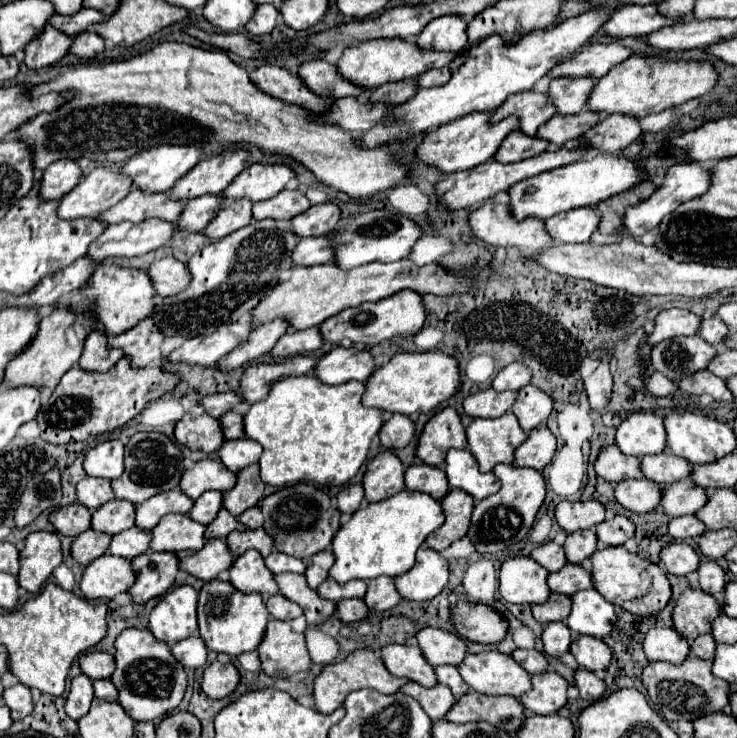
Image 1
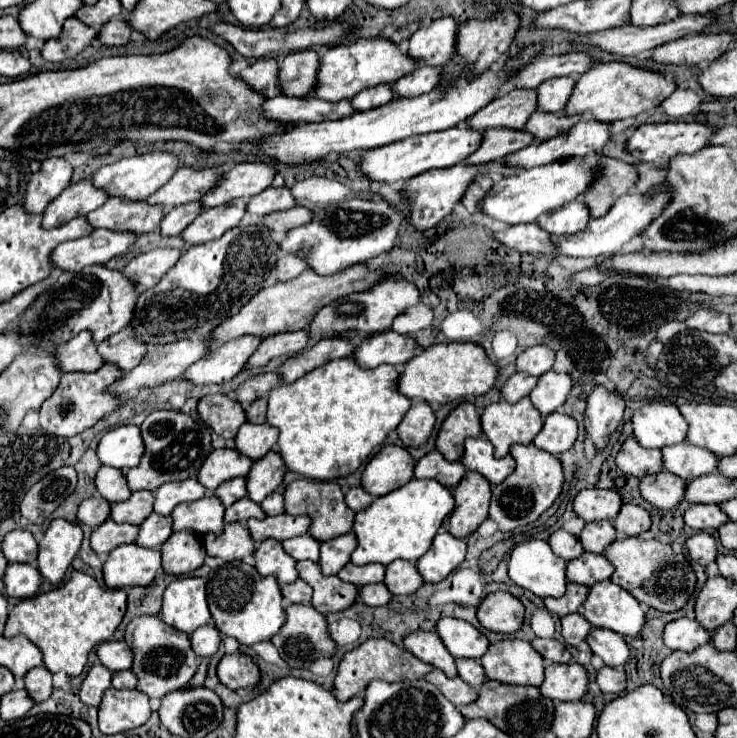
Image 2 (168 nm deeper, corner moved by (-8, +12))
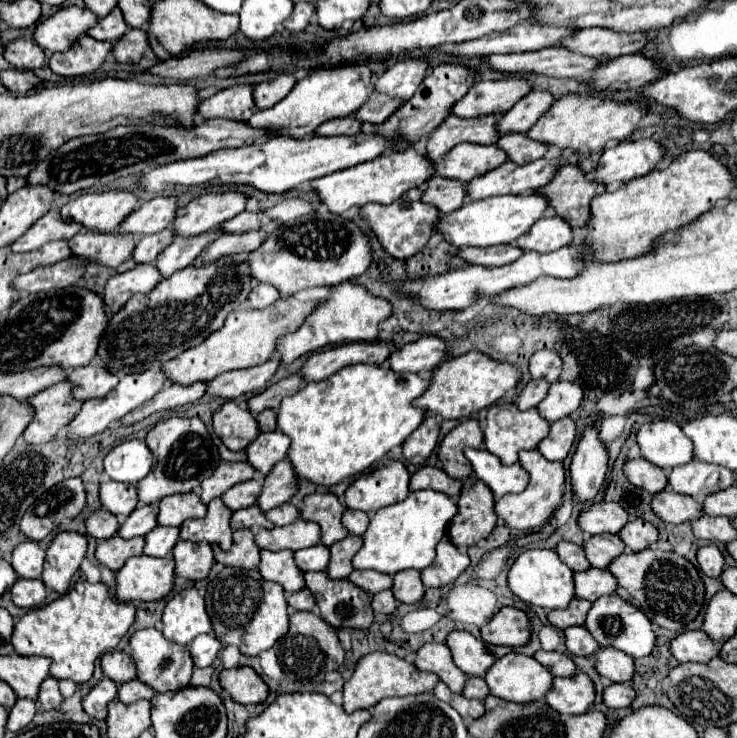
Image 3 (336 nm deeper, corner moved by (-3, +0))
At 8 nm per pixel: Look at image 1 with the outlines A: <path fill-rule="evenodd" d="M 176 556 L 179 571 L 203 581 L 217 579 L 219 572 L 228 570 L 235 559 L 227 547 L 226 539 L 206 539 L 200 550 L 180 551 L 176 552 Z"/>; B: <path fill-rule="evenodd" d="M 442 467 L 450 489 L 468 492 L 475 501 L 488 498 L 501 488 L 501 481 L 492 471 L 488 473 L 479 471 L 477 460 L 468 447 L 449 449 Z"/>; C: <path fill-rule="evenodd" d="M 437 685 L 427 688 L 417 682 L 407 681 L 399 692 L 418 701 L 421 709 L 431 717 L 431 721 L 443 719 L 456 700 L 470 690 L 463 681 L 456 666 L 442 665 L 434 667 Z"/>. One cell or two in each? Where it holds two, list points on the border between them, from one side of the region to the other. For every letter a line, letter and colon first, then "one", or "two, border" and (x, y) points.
A: one
B: one
C: two, border (437, 683), (443, 683), (456, 699)

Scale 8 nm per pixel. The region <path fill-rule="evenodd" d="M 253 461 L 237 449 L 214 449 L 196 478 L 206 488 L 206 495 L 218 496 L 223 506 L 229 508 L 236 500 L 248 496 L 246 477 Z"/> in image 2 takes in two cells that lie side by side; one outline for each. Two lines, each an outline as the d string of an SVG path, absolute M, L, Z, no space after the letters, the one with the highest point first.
M214 449L204 460L196 478L206 488L206 495L214 495L221 483L238 477L247 477L253 459L237 449Z
M238 477L221 483L215 489L214 495L221 499L221 503L225 508L229 508L236 500L248 496L246 477Z

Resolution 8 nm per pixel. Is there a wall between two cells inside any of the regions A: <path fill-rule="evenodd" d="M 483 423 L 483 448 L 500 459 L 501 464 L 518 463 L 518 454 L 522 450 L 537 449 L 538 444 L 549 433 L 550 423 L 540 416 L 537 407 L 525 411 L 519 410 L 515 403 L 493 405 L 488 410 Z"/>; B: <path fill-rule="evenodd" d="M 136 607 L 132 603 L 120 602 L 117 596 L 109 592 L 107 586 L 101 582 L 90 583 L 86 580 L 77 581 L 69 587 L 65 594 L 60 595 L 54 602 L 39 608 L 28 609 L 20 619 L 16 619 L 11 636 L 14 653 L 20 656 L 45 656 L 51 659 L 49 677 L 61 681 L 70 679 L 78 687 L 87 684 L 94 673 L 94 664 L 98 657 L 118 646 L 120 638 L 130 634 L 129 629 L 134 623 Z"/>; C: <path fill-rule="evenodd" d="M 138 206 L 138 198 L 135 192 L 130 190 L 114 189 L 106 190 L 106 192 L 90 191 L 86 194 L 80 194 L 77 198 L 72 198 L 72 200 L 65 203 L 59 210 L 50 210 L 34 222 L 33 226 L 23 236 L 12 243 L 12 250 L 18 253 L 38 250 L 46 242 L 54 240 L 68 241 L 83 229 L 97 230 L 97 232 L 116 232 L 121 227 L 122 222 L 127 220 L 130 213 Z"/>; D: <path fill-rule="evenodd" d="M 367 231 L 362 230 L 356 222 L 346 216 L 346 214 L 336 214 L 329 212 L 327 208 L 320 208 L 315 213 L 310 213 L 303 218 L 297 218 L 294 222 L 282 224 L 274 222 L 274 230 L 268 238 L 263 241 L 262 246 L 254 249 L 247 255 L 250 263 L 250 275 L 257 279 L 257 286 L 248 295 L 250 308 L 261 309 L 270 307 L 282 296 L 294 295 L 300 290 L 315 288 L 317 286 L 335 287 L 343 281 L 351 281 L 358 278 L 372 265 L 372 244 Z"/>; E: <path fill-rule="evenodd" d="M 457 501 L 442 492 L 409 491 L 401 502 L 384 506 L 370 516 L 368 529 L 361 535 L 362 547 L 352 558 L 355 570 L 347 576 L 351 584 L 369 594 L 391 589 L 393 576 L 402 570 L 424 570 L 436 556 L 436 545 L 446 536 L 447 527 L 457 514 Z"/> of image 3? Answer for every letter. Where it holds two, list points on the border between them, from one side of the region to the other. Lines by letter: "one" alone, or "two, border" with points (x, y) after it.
A: one
B: one
C: two, border (59, 209), (60, 215), (64, 219), (76, 221), (83, 228)
D: two, border (258, 282), (266, 281), (271, 283), (282, 295)
E: two, border (355, 569), (375, 569), (392, 577)

